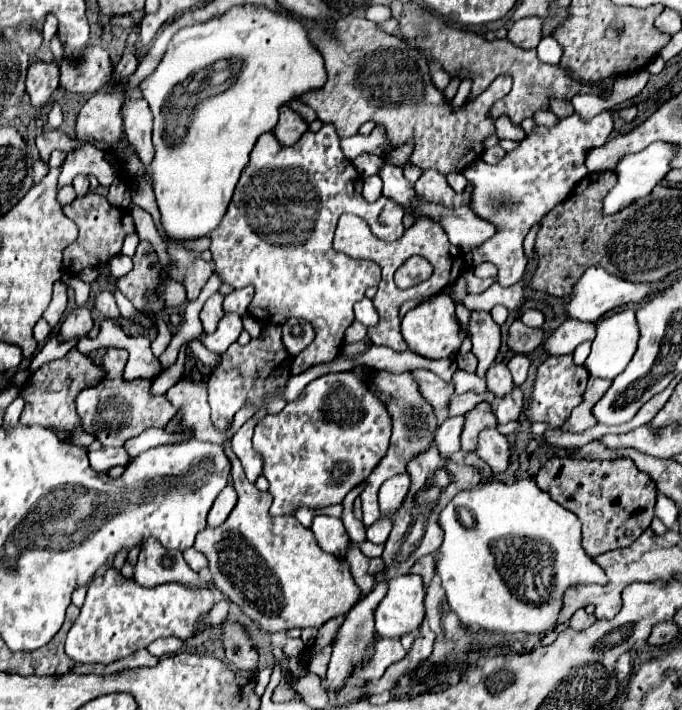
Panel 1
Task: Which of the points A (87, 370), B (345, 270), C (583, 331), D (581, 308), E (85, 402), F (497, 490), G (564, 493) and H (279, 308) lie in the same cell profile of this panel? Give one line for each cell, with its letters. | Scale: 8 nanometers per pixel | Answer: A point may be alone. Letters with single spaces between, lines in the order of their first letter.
A
B H
C
D
E
F
G

